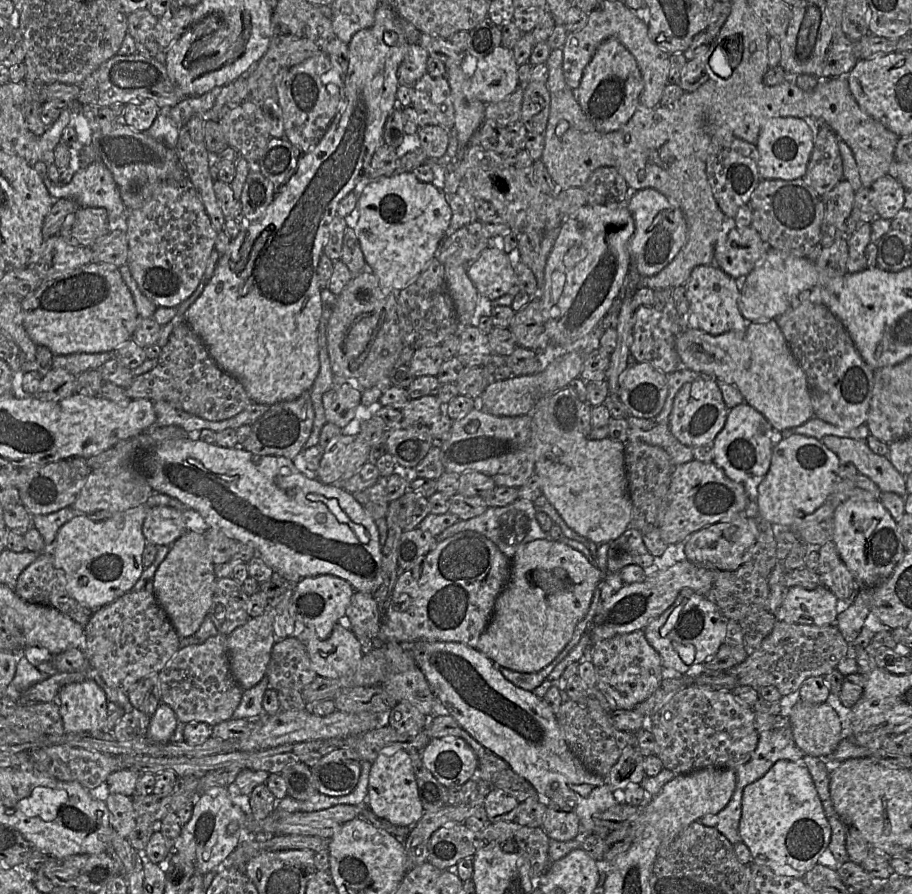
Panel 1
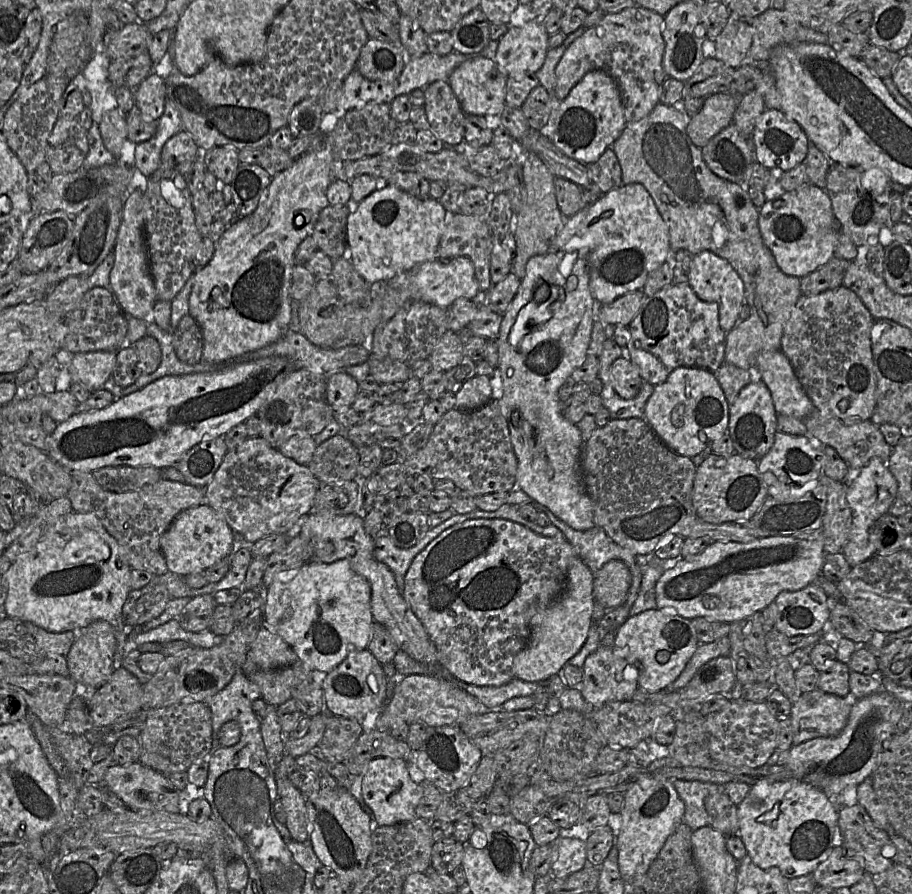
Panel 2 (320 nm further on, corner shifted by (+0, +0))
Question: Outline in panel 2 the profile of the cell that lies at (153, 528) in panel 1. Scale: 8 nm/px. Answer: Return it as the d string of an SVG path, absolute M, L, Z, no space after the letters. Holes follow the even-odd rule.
M203 503L179 513L160 538L161 551L166 559L168 572L187 576L206 570L233 552L235 533L227 522L209 505Z

